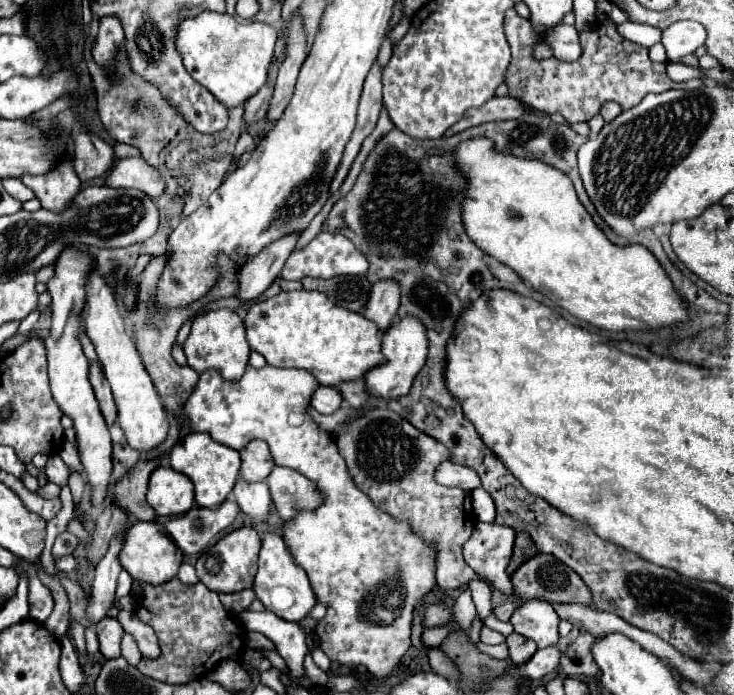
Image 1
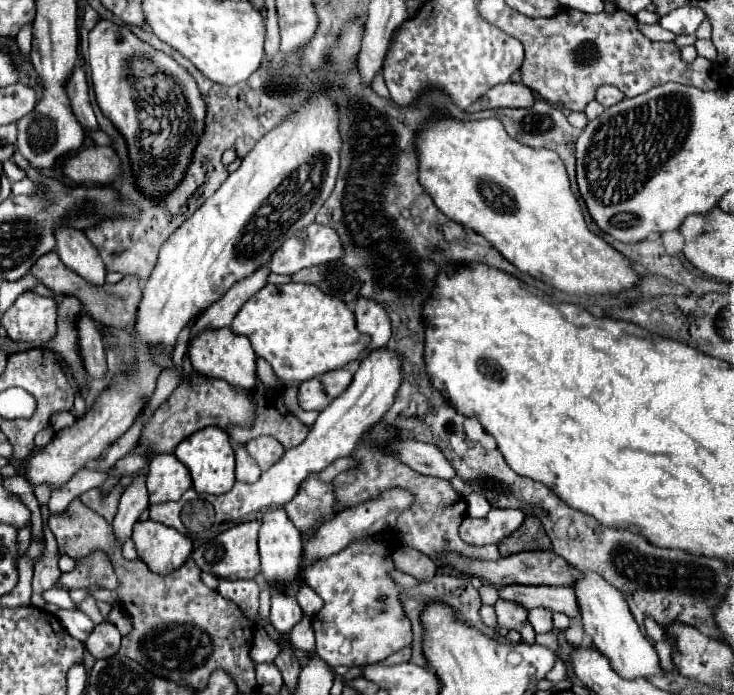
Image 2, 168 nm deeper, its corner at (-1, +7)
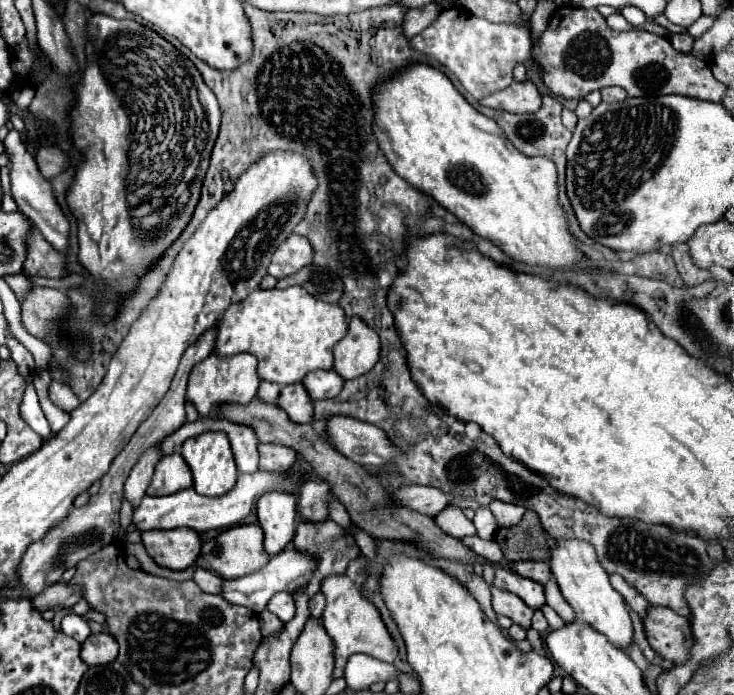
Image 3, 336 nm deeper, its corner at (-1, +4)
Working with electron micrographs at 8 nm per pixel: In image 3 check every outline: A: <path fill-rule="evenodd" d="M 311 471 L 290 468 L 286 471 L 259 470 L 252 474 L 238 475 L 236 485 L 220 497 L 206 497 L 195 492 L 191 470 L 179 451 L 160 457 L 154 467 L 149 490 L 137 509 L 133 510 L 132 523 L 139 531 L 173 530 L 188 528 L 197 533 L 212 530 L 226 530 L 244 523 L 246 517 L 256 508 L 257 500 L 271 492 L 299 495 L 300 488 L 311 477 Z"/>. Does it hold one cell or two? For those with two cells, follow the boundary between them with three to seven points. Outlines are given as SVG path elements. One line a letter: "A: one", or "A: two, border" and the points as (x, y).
A: two, border (191, 486), (172, 494), (161, 496), (146, 494)

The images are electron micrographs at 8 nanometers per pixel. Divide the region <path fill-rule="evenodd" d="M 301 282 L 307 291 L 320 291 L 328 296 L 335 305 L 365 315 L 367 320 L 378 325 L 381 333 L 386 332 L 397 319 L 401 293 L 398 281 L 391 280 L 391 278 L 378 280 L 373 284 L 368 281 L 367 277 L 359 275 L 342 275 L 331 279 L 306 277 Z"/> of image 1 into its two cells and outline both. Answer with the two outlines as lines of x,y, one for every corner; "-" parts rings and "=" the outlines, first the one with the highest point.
342,275
331,279
306,277
301,282
307,291
320,291
335,305
360,314
366,310
366,302
370,299
373,287
367,277
359,275
=
391,278
378,280
377,283
373,283
363,315
378,325
379,332
386,332
397,319
399,302
401,293
398,281

